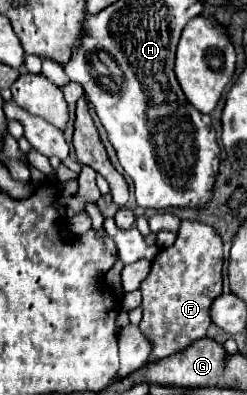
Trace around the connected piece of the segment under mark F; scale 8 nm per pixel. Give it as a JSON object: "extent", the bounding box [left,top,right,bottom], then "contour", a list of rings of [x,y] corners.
{"extent":[141,220,223,362],"contour":[[[185,220],[173,246],[159,250],[151,262],[149,276],[141,282],[141,332],[153,342],[149,362],[165,358],[187,348],[193,340],[205,336],[211,324],[211,302],[221,296],[223,242],[221,236],[203,222]]]}

